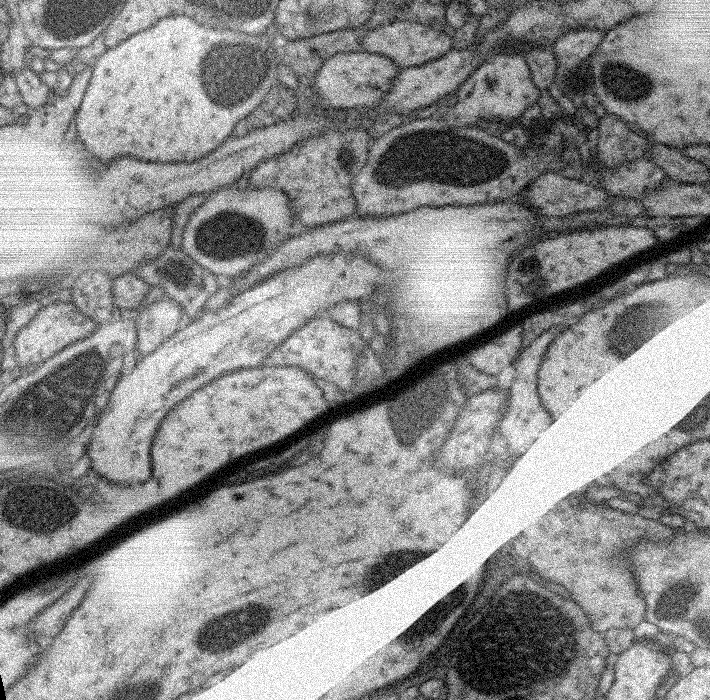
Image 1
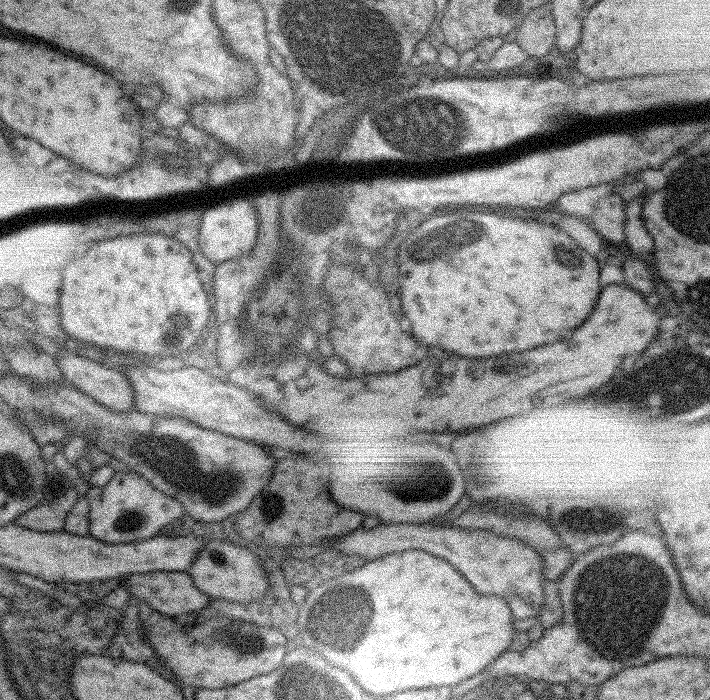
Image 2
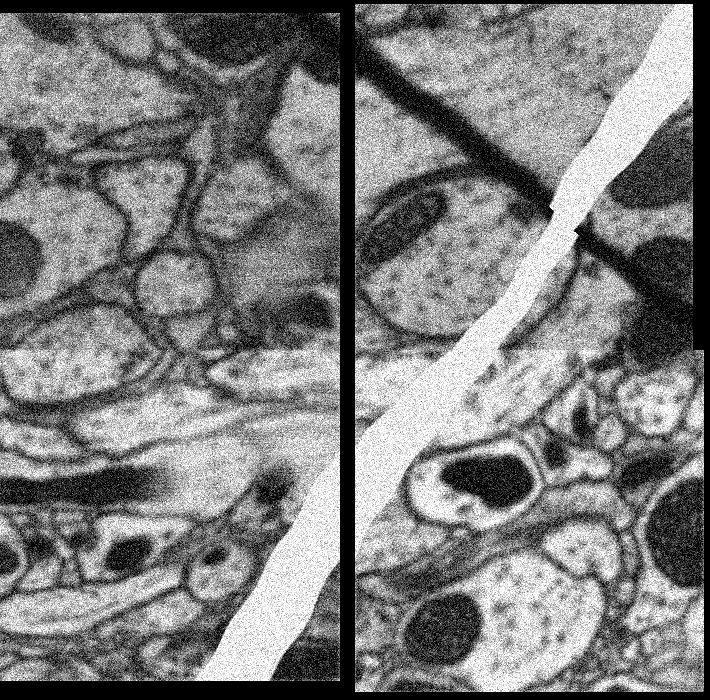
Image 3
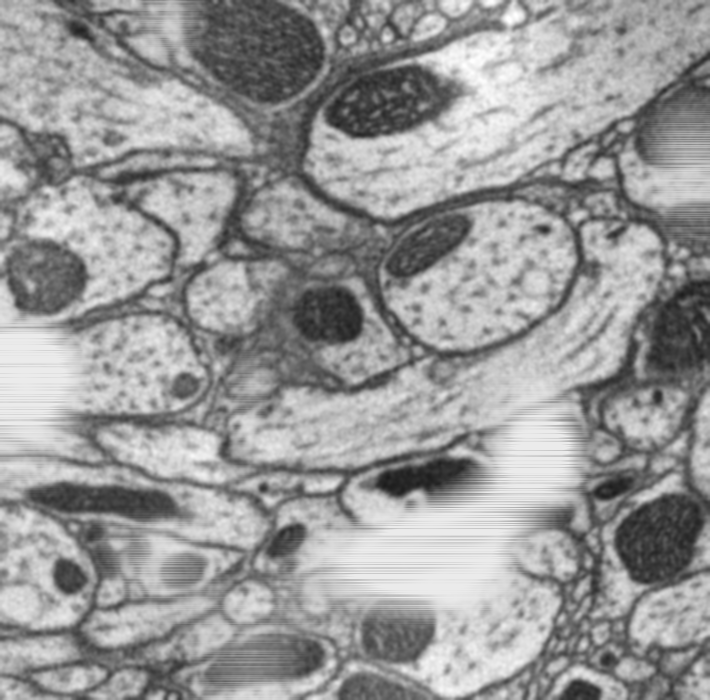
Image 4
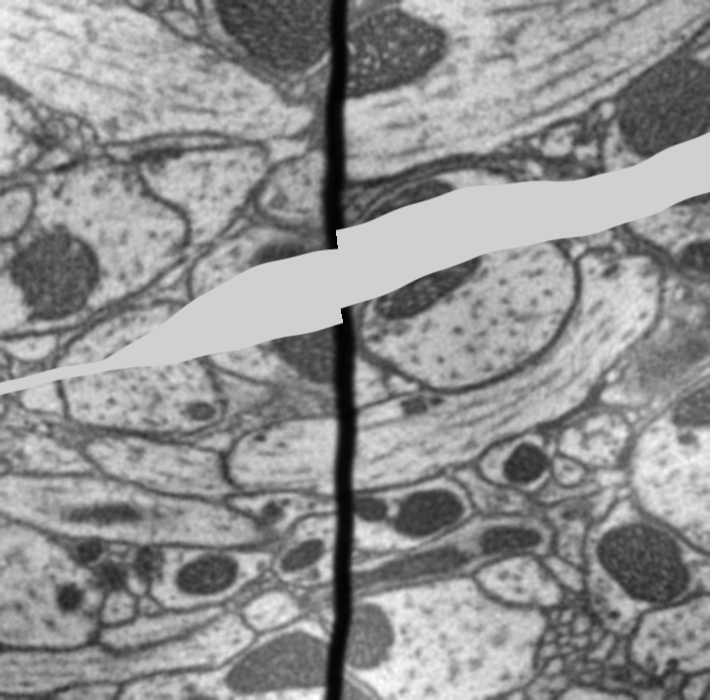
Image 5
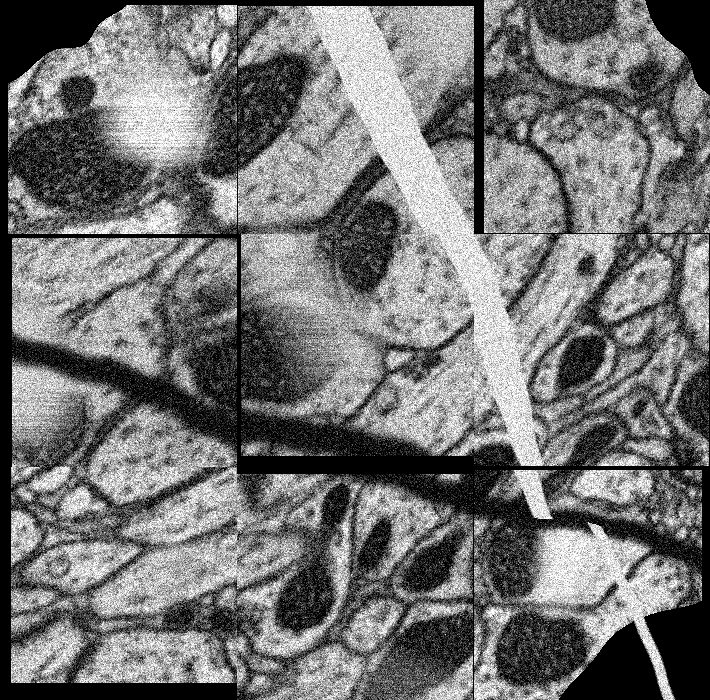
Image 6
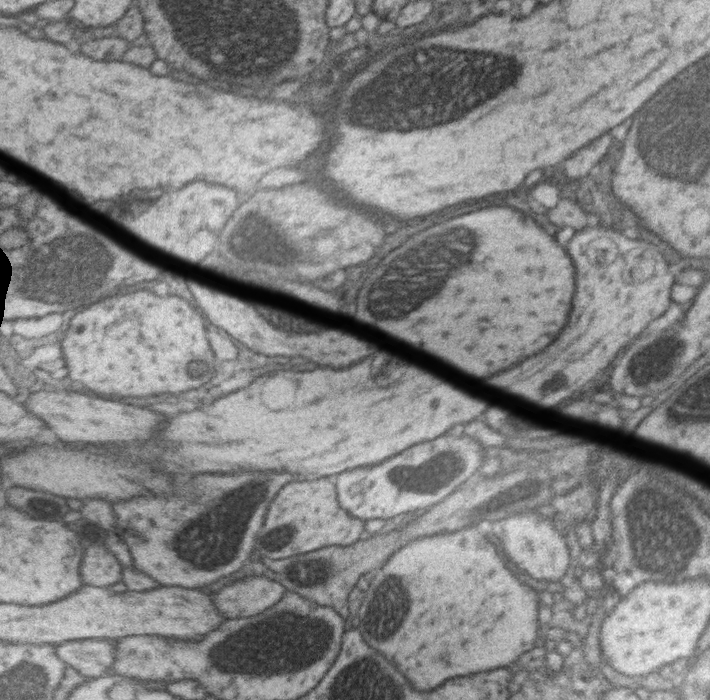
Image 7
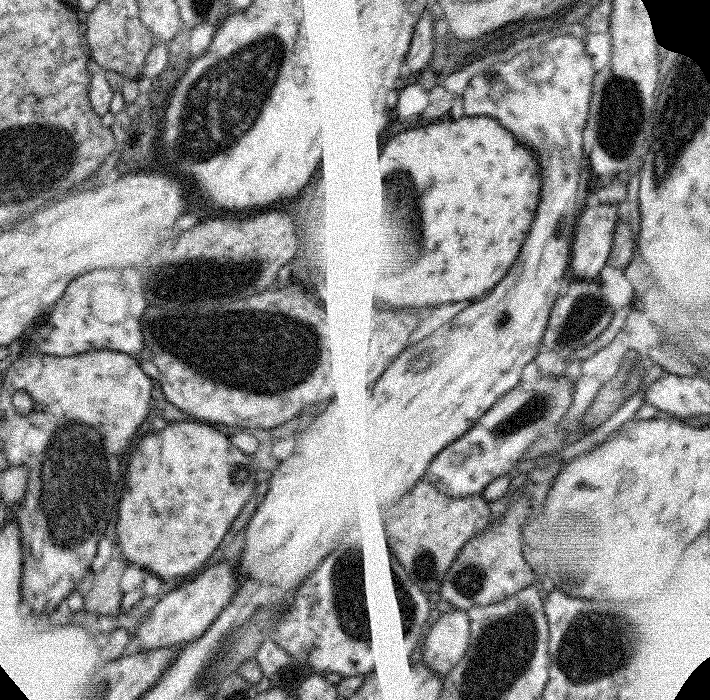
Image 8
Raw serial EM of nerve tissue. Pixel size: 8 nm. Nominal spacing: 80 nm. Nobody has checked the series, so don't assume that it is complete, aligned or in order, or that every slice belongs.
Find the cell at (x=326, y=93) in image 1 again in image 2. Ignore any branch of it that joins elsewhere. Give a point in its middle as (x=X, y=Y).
(x=221, y=570)

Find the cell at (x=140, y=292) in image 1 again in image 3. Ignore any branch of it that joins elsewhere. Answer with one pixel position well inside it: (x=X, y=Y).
(x=611, y=433)

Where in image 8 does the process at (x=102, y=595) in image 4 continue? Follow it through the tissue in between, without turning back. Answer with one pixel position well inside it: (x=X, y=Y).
(x=319, y=694)

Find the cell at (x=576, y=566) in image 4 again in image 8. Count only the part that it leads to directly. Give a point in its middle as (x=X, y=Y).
(x=688, y=397)

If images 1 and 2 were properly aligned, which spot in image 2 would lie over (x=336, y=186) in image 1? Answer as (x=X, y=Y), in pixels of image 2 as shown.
(x=296, y=484)

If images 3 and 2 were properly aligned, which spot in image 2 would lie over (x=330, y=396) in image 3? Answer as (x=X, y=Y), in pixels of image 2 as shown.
(x=320, y=429)

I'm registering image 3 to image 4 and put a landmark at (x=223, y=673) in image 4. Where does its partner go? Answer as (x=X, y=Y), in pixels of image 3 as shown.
(x=171, y=653)

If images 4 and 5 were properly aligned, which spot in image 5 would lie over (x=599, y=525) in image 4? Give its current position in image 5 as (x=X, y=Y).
(x=578, y=547)

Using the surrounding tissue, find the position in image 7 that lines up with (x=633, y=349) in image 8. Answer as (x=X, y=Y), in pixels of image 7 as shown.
(x=539, y=474)

